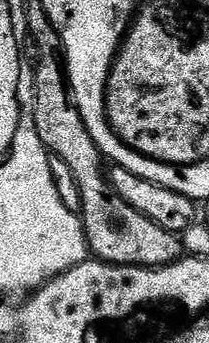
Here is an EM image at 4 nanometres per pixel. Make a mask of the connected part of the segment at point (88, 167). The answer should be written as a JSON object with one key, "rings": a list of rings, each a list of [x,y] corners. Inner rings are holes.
{"rings":[[[60,53],[45,54],[38,62],[35,62],[33,72],[33,115],[35,116],[35,128],[39,132],[39,140],[45,145],[46,150],[58,163],[69,169],[73,182],[77,185],[77,194],[81,197],[81,210],[79,217],[82,226],[85,227],[85,239],[89,241],[89,248],[94,259],[107,262],[111,266],[168,266],[170,262],[176,262],[182,257],[183,242],[178,235],[159,228],[147,216],[135,212],[127,200],[123,200],[109,184],[106,167],[101,167],[103,155],[98,150],[83,116],[77,111],[77,104],[73,100],[71,87],[67,77],[66,67]]]}

